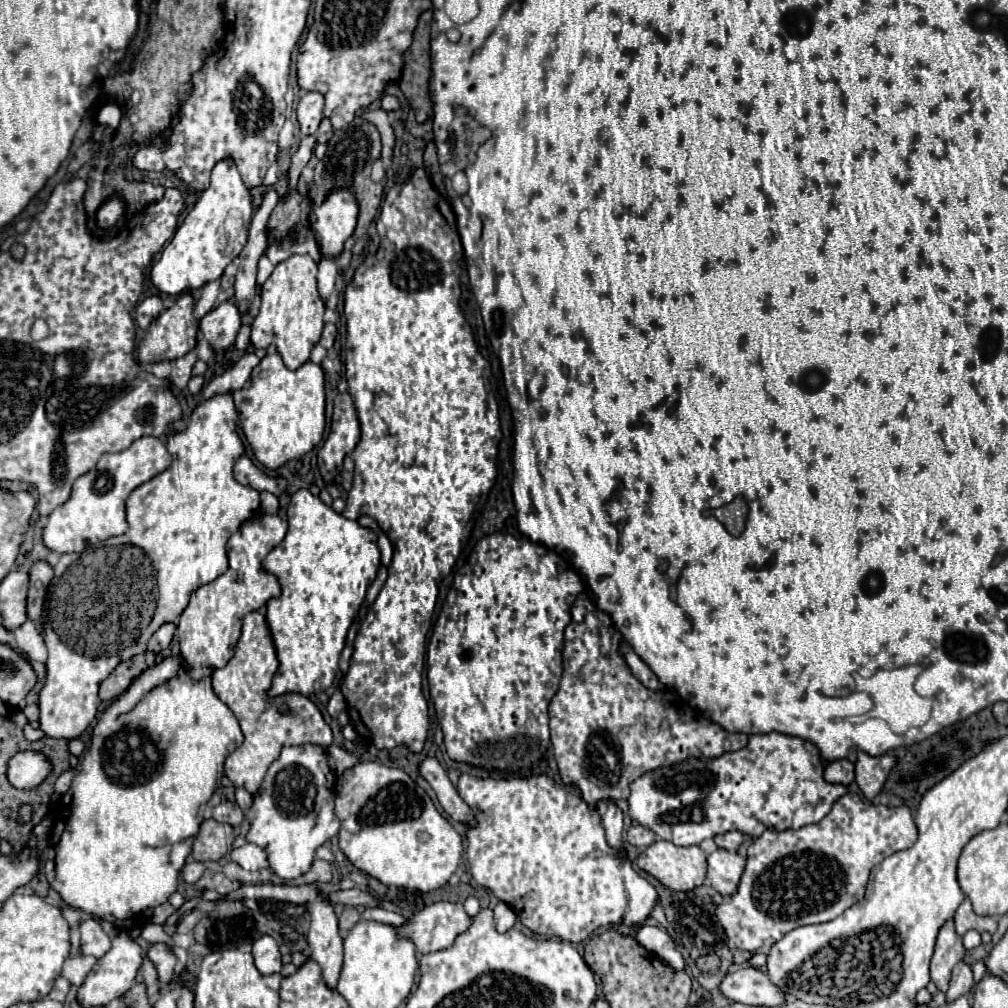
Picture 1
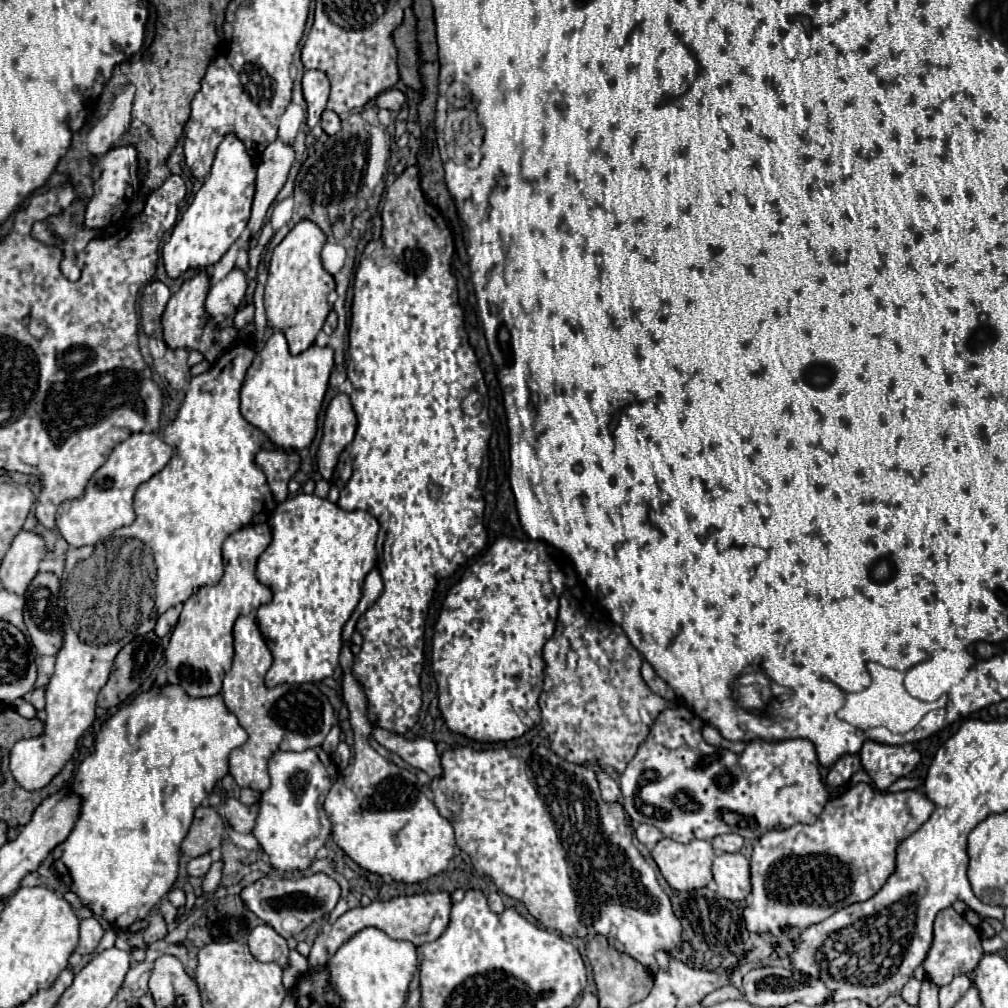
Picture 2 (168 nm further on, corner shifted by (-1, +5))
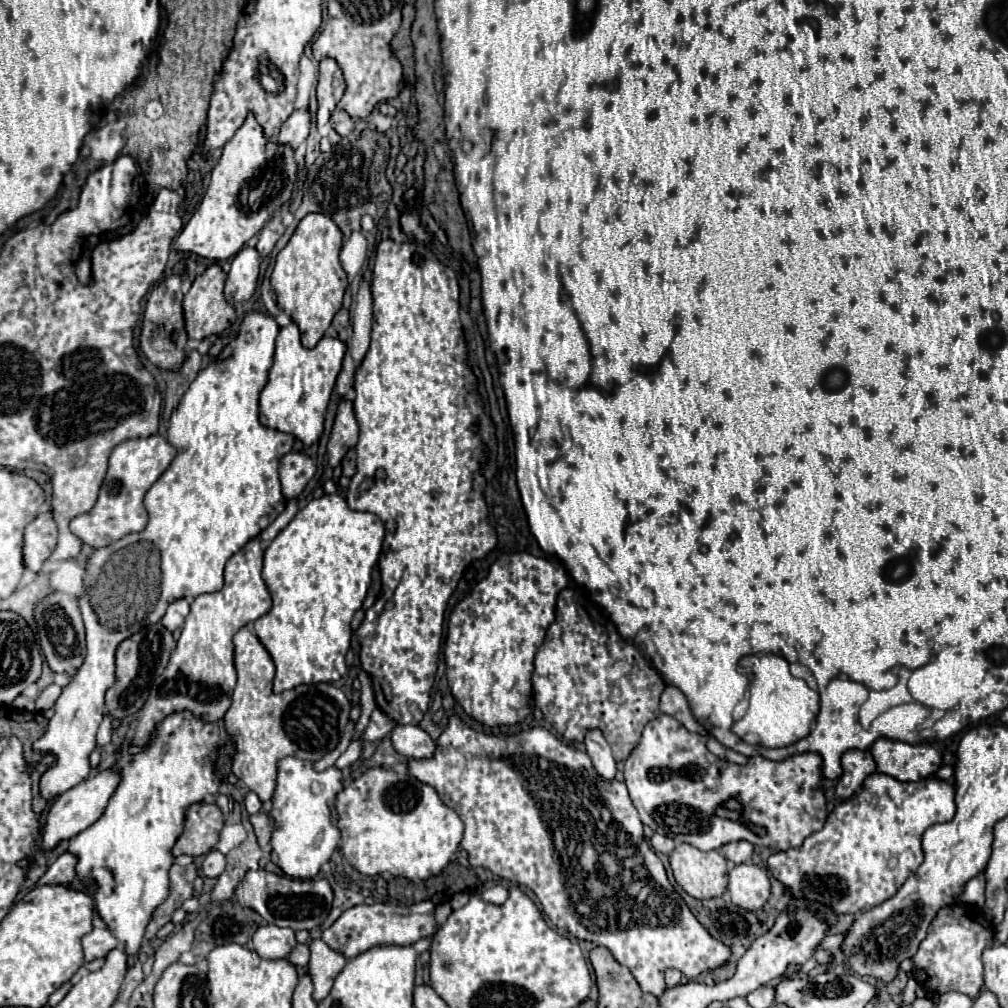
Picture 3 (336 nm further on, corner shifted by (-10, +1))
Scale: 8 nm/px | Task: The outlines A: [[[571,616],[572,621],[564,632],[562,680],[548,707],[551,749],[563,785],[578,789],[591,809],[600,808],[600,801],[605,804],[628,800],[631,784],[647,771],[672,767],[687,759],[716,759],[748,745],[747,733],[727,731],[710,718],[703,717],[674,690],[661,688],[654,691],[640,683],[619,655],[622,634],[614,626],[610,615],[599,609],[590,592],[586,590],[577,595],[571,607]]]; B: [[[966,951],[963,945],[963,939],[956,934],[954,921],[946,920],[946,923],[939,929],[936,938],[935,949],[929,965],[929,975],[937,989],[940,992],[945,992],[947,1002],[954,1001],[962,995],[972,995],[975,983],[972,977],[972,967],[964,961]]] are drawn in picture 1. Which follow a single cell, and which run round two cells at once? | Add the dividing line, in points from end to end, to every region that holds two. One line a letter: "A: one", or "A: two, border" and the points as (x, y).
A: one
B: two, border (963, 960), (960, 960), (953, 967), (946, 991)

